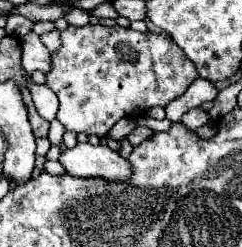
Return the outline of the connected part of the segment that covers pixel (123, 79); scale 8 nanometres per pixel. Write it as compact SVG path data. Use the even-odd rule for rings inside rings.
M70 25L66 31L62 31L60 49L52 53L50 71L46 73L46 87L50 87L60 101L56 119L64 125L66 131L104 137L118 119L138 117L154 105L166 107L170 101L182 97L194 79L198 79L196 67L188 61L188 57L184 57L184 51L180 51L180 47L176 47L170 37L138 33L118 25Z

